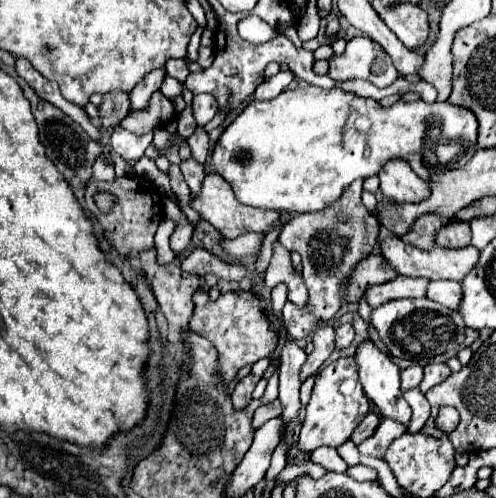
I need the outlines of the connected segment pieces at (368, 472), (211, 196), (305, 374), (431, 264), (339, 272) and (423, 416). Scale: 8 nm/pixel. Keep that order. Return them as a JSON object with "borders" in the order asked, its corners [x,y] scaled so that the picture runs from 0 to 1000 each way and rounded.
{"borders":[[[[716,932],[716,936],[704,936],[700,956],[706,956],[722,966],[752,966],[760,962],[760,948],[744,936],[728,936],[728,932]]],[[[433,345],[417,349],[413,361],[409,361],[409,378],[401,386],[397,398],[385,398],[385,418],[393,418],[409,442],[425,446],[454,478],[478,478],[482,470],[494,470],[494,466],[538,466],[546,462],[550,450],[558,450],[567,442],[567,430],[563,426],[550,426],[550,422],[530,422],[530,418],[502,418],[494,410],[486,410],[466,373]]],[[[647,655],[635,663],[631,671],[631,707],[619,715],[619,727],[611,731],[611,743],[607,743],[607,763],[631,755],[647,735],[651,727],[667,715],[667,707],[675,703],[675,659],[671,655]]],[[[800,474],[776,478],[768,486],[768,502],[772,502],[772,514],[780,518],[780,526],[792,530],[792,538],[804,550],[849,554],[849,558],[869,558],[869,562],[921,562],[921,566],[929,566],[938,558],[938,550],[950,546],[958,538],[958,526],[966,522],[966,502],[958,502],[958,494],[942,494],[929,502],[909,502],[909,498],[889,498],[889,494],[877,494],[873,502],[845,502],[837,494],[813,490]]],[[[732,361],[712,365],[671,414],[647,426],[599,430],[579,450],[571,450],[558,486],[583,506],[599,506],[607,514],[611,562],[623,578],[619,614],[595,614],[591,606],[579,606],[571,618],[575,655],[591,683],[619,679],[635,655],[659,651],[688,622],[692,570],[700,558],[708,558],[708,542],[716,542],[716,534],[740,518],[760,490],[764,450],[728,406],[728,369]]],[[[833,779],[833,783],[825,783],[825,787],[817,787],[813,791],[817,795],[817,803],[825,807],[825,815],[829,815],[829,823],[833,823],[833,831],[829,831],[829,847],[825,847],[825,855],[821,855],[821,867],[825,871],[841,871],[841,867],[849,867],[849,859],[857,855],[857,847],[861,847],[861,839],[865,839],[865,807],[861,807],[861,799],[845,787],[845,779]]]]}

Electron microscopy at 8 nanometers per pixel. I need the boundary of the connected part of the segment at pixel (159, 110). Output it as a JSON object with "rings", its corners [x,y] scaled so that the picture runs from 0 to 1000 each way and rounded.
{"rings":[[[321,181],[308,189],[300,217],[284,221],[284,225],[260,225],[256,237],[244,245],[244,253],[276,273],[308,265],[313,257],[329,257],[337,253],[337,245],[353,241],[353,213],[341,197],[333,197]]]}

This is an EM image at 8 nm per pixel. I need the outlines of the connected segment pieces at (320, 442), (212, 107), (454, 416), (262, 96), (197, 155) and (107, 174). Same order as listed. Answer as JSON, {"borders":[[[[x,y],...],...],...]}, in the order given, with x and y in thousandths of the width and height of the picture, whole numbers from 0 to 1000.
{"borders":[[[[683,719],[667,727],[635,755],[631,791],[619,811],[619,835],[611,843],[611,859],[603,871],[603,900],[631,908],[643,896],[671,896],[671,900],[688,896],[696,884],[704,884],[720,847],[728,847],[728,839],[740,827],[744,827],[744,807],[720,755],[716,723]]],[[[425,189],[389,193],[389,233],[397,241],[397,253],[413,253],[421,241],[429,241],[438,221],[438,205]]],[[[891,815],[877,849],[895,869],[909,869],[925,849],[925,831],[913,817]]],[[[563,145],[558,153],[550,157],[538,157],[534,165],[526,165],[510,189],[510,197],[518,201],[542,201],[542,197],[554,197],[558,189],[567,189],[583,165],[591,161],[591,149],[587,145]]],[[[397,257],[393,269],[389,269],[377,285],[381,285],[381,293],[385,293],[389,317],[393,317],[401,329],[413,329],[413,325],[417,325],[417,313],[421,313],[421,301],[425,301],[417,265],[413,265],[409,257]]],[[[208,309],[192,321],[188,329],[188,357],[212,365],[212,361],[232,361],[232,337],[228,337],[228,325],[216,325],[208,317]]]]}

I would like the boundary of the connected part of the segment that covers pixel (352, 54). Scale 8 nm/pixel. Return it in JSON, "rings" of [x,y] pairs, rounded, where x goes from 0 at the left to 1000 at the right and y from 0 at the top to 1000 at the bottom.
{"rings":[[[712,72],[692,108],[671,108],[663,116],[659,153],[675,165],[728,157],[764,177],[780,177],[804,157],[804,145],[760,84],[740,72]]]}

